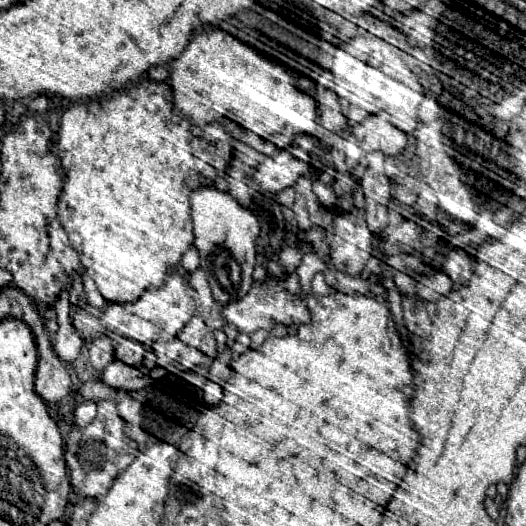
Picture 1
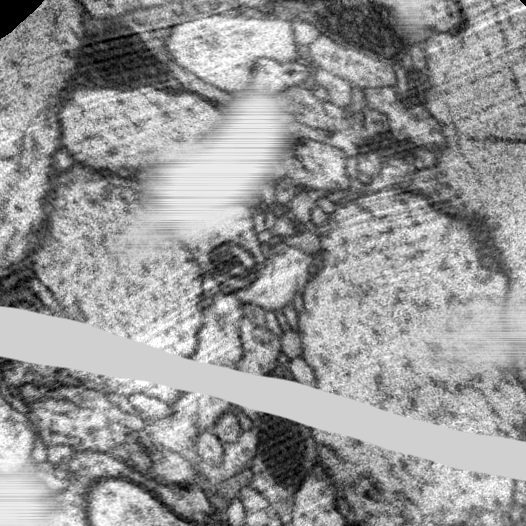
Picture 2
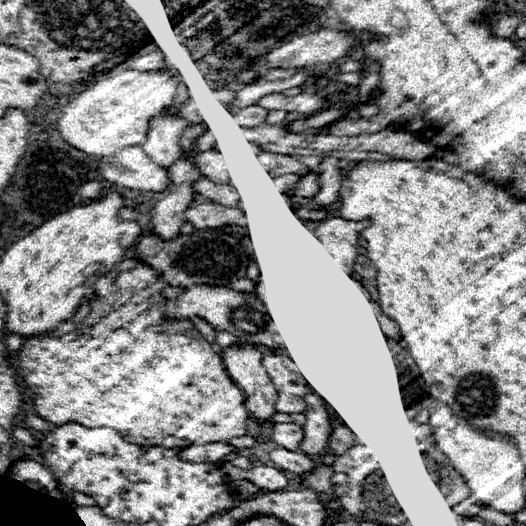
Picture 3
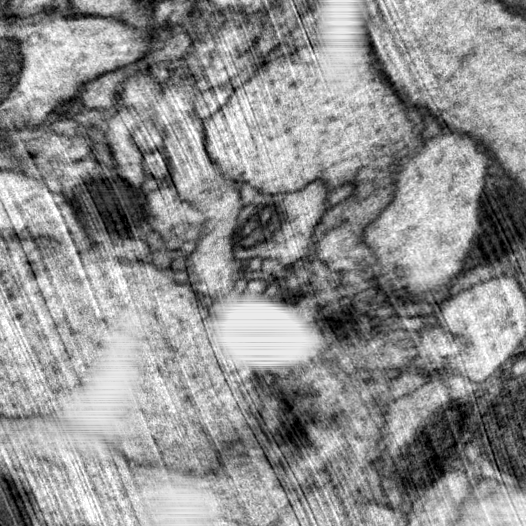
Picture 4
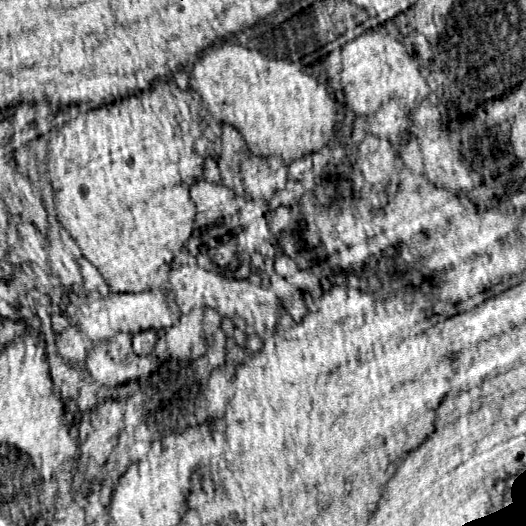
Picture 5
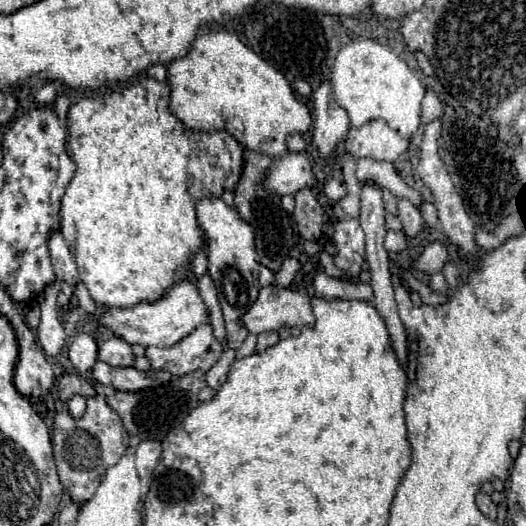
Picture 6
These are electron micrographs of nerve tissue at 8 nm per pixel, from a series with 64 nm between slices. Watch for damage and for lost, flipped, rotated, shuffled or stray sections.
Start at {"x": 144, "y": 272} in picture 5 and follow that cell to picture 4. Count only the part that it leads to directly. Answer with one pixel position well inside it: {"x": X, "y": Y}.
{"x": 318, "y": 113}

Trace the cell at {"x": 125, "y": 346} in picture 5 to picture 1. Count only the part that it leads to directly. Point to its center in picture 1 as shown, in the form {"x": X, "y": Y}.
{"x": 101, "y": 352}

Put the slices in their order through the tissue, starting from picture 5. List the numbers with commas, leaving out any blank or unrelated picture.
5, 4, 2, 1, 6, 3

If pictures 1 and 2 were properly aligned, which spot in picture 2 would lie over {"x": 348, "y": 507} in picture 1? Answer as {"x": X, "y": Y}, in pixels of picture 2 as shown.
{"x": 490, "y": 381}

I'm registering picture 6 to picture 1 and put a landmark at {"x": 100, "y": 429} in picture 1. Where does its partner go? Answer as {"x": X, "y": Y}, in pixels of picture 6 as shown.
{"x": 90, "y": 425}

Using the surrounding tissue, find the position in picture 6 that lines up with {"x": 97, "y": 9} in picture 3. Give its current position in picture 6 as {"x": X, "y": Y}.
{"x": 479, "y": 43}

